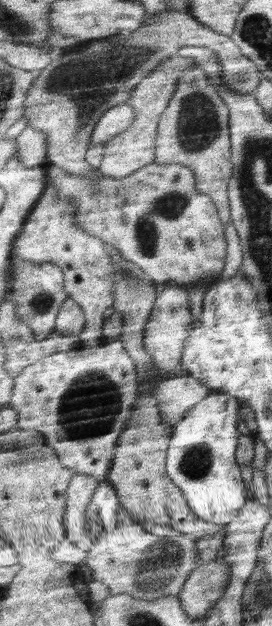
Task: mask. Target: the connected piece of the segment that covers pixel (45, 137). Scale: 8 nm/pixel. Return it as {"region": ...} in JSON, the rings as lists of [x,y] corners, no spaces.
{"region":[[[32,126],[27,128],[17,137],[18,156],[27,164],[28,168],[49,165],[48,148],[50,147],[50,134],[37,130]]]}

